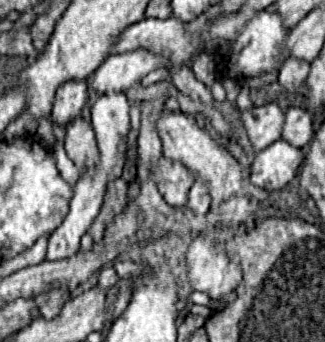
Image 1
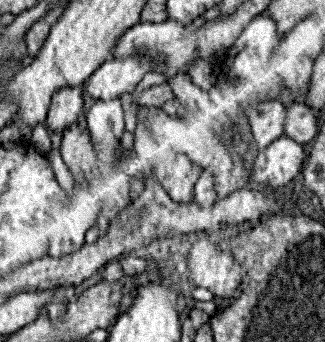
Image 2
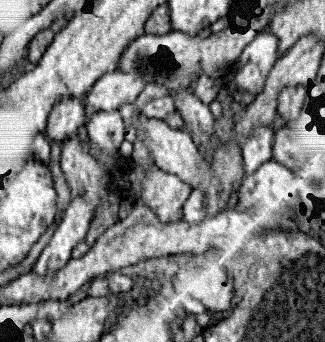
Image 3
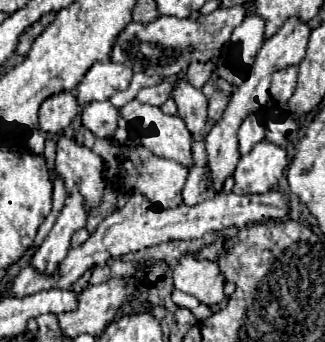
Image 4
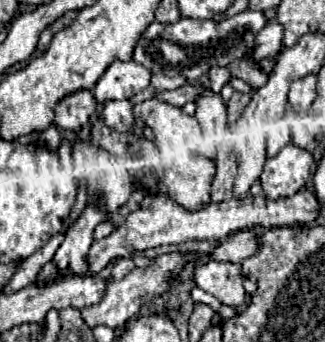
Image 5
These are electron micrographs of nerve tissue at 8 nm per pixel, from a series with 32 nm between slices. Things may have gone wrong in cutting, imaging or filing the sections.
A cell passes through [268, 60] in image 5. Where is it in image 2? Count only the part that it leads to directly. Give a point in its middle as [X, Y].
[248, 60]

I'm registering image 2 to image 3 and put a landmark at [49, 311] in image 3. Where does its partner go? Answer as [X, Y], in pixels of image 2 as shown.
[65, 295]

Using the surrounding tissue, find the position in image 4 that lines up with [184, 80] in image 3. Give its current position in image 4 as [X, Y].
[175, 65]

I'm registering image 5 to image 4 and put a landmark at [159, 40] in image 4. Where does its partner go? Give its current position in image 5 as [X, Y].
[180, 41]

